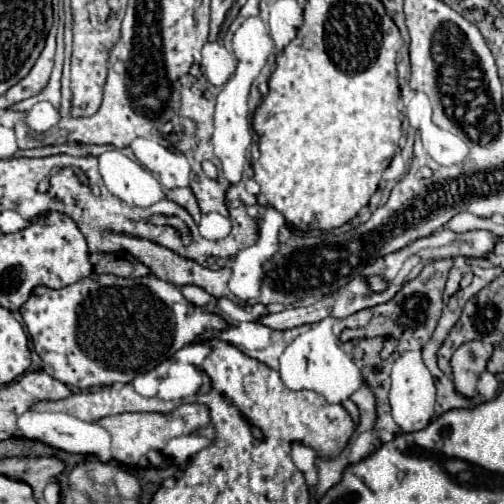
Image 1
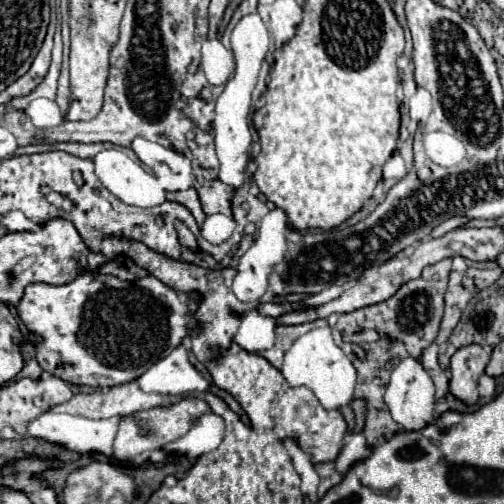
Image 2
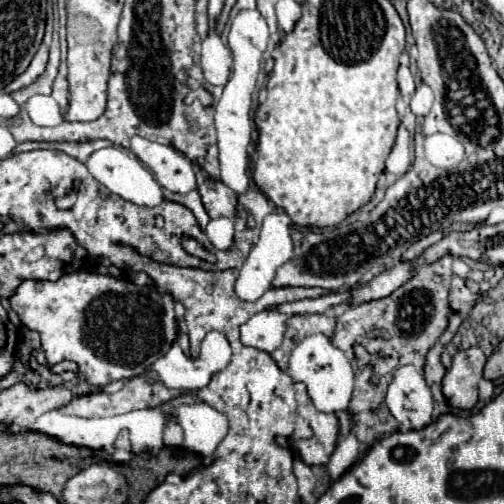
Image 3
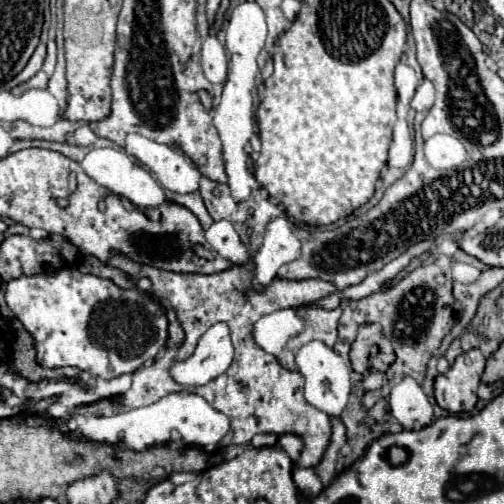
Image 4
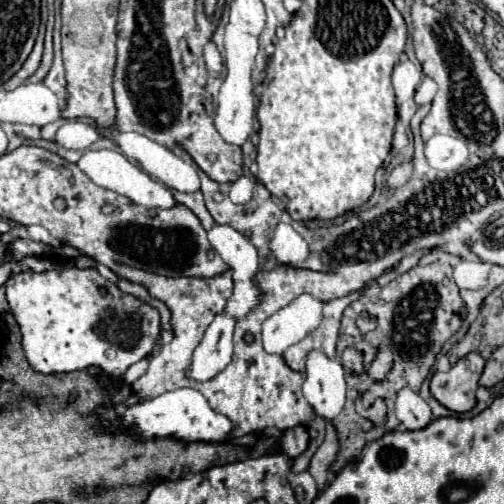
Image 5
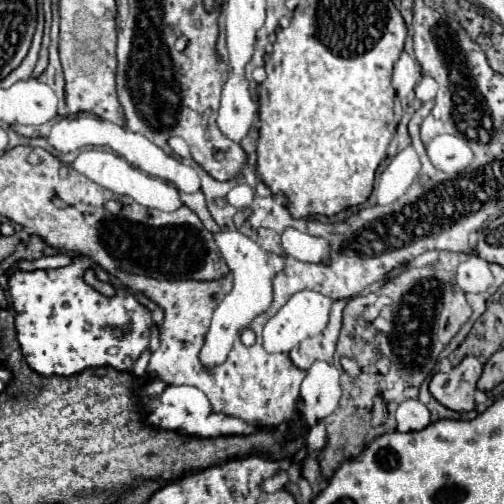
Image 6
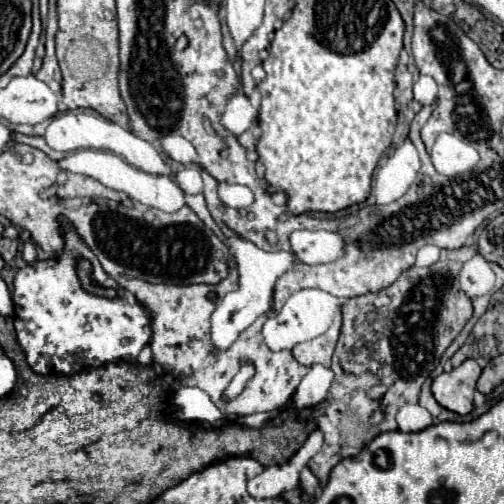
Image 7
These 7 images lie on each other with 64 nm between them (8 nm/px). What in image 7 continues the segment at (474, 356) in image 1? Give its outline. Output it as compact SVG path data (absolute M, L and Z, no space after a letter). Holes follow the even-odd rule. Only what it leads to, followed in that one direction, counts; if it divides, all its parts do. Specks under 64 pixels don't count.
M466 360L450 372L442 372L432 382L434 398L446 408L460 416L472 412L472 396L476 390L476 380L480 378L482 368L476 360Z

